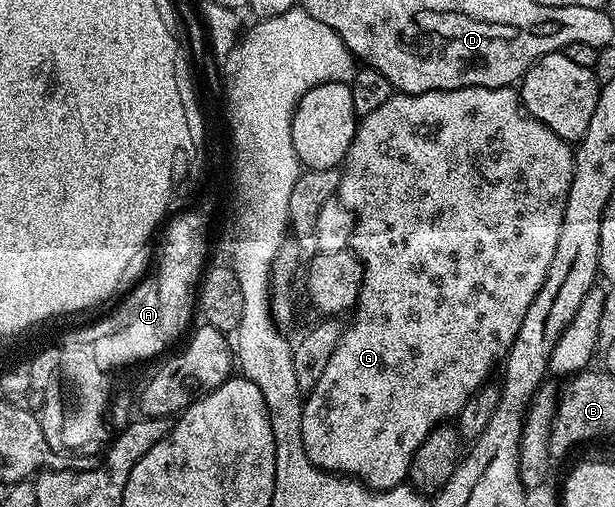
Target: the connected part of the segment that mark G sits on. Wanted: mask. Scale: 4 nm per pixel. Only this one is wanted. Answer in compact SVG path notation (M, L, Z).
M515 87L506 88L459 88L458 90L446 90L445 92L401 92L393 94L383 106L378 106L378 110L373 110L371 114L366 114L357 123L356 133L350 142L350 150L346 154L340 173L340 191L338 199L352 211L352 216L356 219L356 225L352 231L351 251L362 262L364 267L364 277L362 278L362 290L360 297L356 300L356 306L351 313L350 323L345 327L344 337L338 342L334 354L330 354L330 362L326 362L326 371L322 373L322 378L318 378L318 386L314 386L312 392L307 393L304 402L304 412L300 415L300 433L306 454L314 466L324 469L325 472L334 472L345 476L353 477L373 490L383 490L394 488L398 484L403 484L408 480L408 467L422 442L428 435L439 428L441 424L451 421L470 402L470 398L478 391L483 384L489 383L492 367L497 367L498 361L507 356L508 348L514 342L519 328L522 326L522 318L526 318L526 310L530 310L530 302L542 290L542 282L546 282L546 270L550 270L550 261L554 259L554 246L558 246L558 234L562 231L562 214L566 214L566 194L570 194L570 182L572 181L572 158L574 148L569 141L558 138L554 130L542 126L534 117L529 116L524 111L520 103L520 94Z

